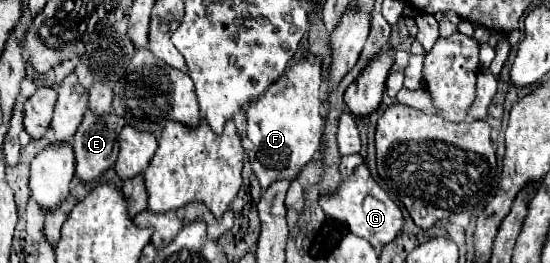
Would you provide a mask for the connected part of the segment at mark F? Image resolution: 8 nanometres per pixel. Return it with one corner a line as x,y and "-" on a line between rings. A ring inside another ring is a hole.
317,55
303,57
297,65
287,69
269,89
259,95
257,99
249,101
247,107
247,137
253,141
253,149
249,151
249,163
261,183
261,189
267,189
275,179
291,179
295,173
299,173
317,153
321,145
321,133
323,133
323,117
321,117
321,101
319,101
319,89
321,89
321,59

